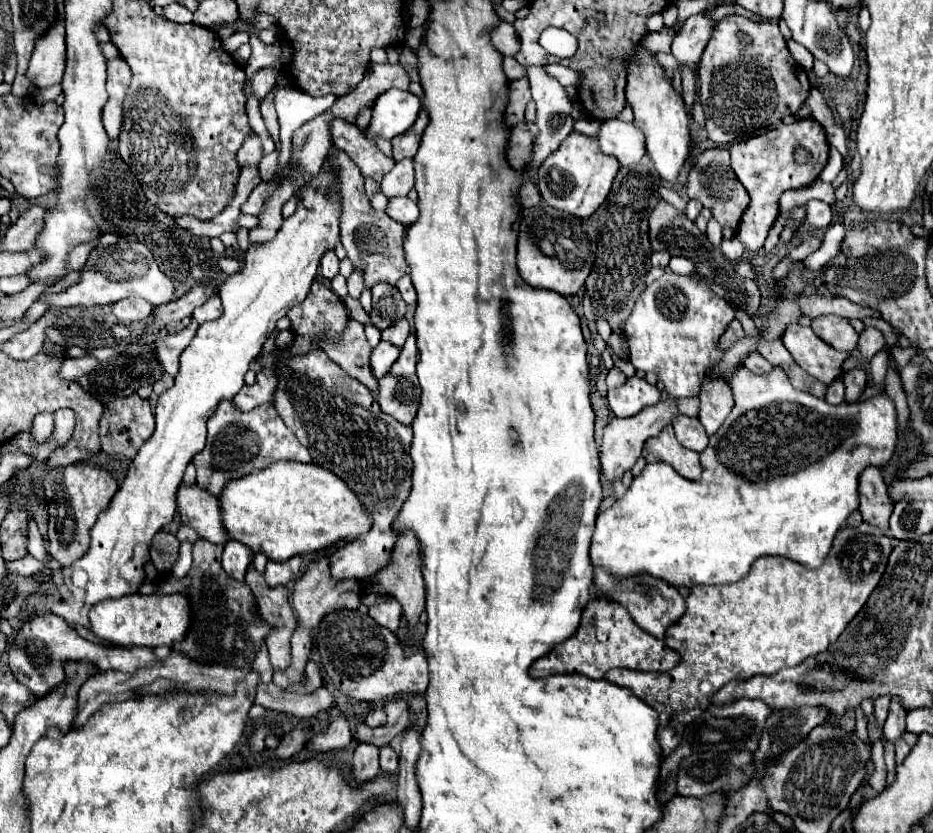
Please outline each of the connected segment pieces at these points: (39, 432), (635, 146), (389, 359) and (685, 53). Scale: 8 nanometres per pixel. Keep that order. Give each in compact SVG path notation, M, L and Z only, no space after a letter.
M41 414L35 418L33 428L31 428L31 436L43 444L53 436L53 416L51 414Z
M617 118L605 120L601 124L597 140L601 150L615 156L621 166L631 166L645 154L643 132L633 122L621 122Z
M379 342L371 354L371 368L373 368L373 374L375 378L381 378L389 372L389 368L393 366L393 362L399 358L399 348L397 346L391 346L389 342Z
M705 12L695 14L695 22L685 22L685 26L677 32L671 44L671 54L677 58L681 66L691 66L693 70L699 64L699 58L711 38L715 22L705 16Z

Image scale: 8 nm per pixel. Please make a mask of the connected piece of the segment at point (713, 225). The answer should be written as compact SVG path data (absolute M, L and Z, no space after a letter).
M711 218L709 220L709 224L707 224L707 238L709 238L709 242L711 244L715 244L715 246L719 246L721 244L721 226L719 226L719 222L715 220L715 218Z

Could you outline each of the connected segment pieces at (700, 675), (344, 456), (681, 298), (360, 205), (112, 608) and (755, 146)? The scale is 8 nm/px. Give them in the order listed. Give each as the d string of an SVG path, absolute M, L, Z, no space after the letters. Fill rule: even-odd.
M861 524L859 528L843 526L831 546L831 552L821 568L807 570L801 564L781 558L781 556L763 556L759 558L749 574L729 586L691 586L689 596L685 598L687 610L679 622L669 626L665 634L665 643L675 652L679 652L679 664L669 672L635 672L615 668L609 670L603 678L607 682L629 688L637 698L647 706L659 712L659 732L657 740L661 744L661 760L665 760L683 738L683 728L699 718L705 710L713 706L713 696L731 680L753 678L755 674L773 674L787 666L797 666L809 656L817 656L829 648L831 642L839 638L845 626L855 618L855 614L865 606L869 594L875 590L881 574L885 572L887 558L893 550L893 540L881 534L871 524ZM707 680L713 690L711 694L701 694L699 684Z
M273 350L269 356L261 360L253 360L251 368L263 370L267 366L271 368L277 366L279 388L275 392L273 404L279 416L295 432L297 440L309 450L315 464L331 470L333 474L343 478L343 482L347 482L351 490L355 490L363 510L367 510L371 518L369 534L363 534L363 538L355 538L353 542L345 544L331 556L331 574L335 578L367 580L371 578L371 574L377 574L383 566L387 566L387 558L391 556L391 550L395 548L395 538L399 532L395 530L393 522L411 492L411 456L409 456L409 446L413 438L411 426L403 426L401 422L395 422L395 418L383 414L371 390L367 390L361 382L357 382L345 370L341 370L333 360L327 358L325 352L321 354L319 350L313 350L305 356L287 358L283 364L275 364L277 362L275 356L277 356L277 350Z
M663 274L643 290L627 318L625 338L631 350L631 364L641 372L657 370L669 396L697 396L707 370L723 358L719 338L733 318L733 308L705 280Z
M337 146L331 148L329 156L335 154L339 160L339 170L335 172L339 198L341 198L341 244L347 250L347 258L353 262L355 270L363 270L363 282L371 288L375 282L395 284L401 276L407 274L407 262L403 254L403 238L405 226L391 220L385 212L377 212L365 194L365 178L355 166L355 162L343 154Z
M129 594L115 600L103 600L89 612L91 626L89 630L97 634L101 640L111 642L115 646L173 646L173 642L181 642L187 634L187 626L191 626L191 610L187 610L187 598L183 594L169 596L143 596Z
M813 118L797 120L789 126L779 126L777 130L765 132L763 136L749 138L745 142L731 146L731 168L739 182L751 196L747 210L741 216L739 224L739 238L747 250L757 252L763 248L763 242L769 234L773 220L779 216L779 196L785 190L793 190L793 186L811 186L829 158L829 144L825 138L823 126ZM795 148L805 148L809 152L809 160L805 164L797 164Z

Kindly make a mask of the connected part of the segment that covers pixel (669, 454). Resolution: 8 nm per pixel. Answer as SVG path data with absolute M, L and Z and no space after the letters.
M667 424L657 438L649 438L643 446L643 458L647 462L667 462L671 464L681 476L689 480L699 480L701 476L701 464L699 464L699 454L693 450L683 448L675 434L673 426Z

